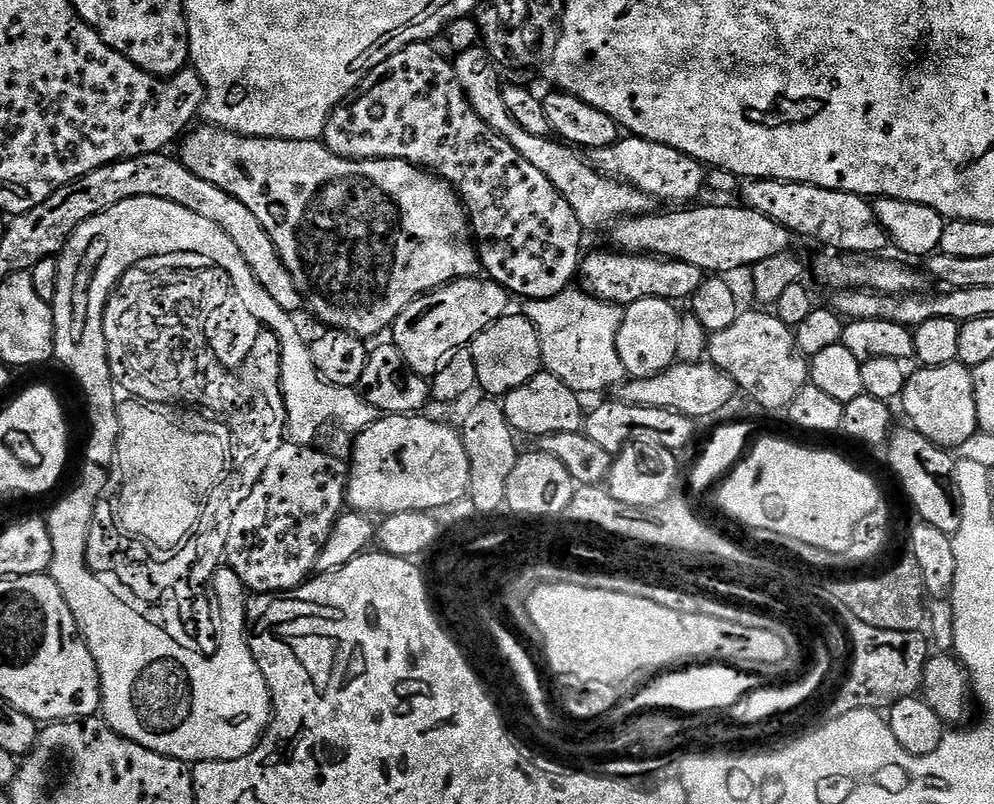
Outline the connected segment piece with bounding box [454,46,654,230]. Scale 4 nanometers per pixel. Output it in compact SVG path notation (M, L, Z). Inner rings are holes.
M477 46L467 48L465 52L456 52L454 67L458 82L470 106L474 106L478 118L482 118L482 122L486 122L486 126L494 129L499 136L506 138L506 142L510 142L510 146L514 146L514 150L518 150L518 154L522 154L522 158L530 162L530 166L536 167L540 173L546 174L546 178L550 178L554 190L558 190L558 194L562 194L562 198L570 202L574 214L578 214L578 222L586 230L607 229L621 218L643 216L653 211L654 201L651 196L642 194L642 190L634 190L634 186L622 184L594 171L577 149L548 136L535 136L522 130L522 126L518 126L514 118L510 118L506 102L502 102L502 79L500 80L500 72L496 69L499 67L487 48Z

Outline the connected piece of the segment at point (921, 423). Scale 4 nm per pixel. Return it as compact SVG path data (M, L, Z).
M954 363L946 366L917 367L904 383L902 405L908 415L907 423L917 428L922 435L930 438L939 448L959 449L970 434L978 431L978 414L974 402L972 373L965 364Z

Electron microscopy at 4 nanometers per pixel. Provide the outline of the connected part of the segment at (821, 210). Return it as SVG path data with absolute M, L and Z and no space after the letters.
M789 180L743 181L738 193L743 207L753 208L758 214L766 214L776 224L797 237L809 236L825 244L836 254L855 254L860 258L872 258L884 254L890 248L886 230L878 222L871 203L865 197L838 190L826 190L813 184L799 184Z

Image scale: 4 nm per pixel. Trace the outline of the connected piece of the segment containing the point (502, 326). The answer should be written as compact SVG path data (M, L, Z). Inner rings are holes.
M505 314L501 320L491 324L482 334L472 339L472 368L476 371L475 383L481 388L481 393L492 398L502 398L510 390L530 382L534 374L541 371L540 343L538 330L523 314Z

